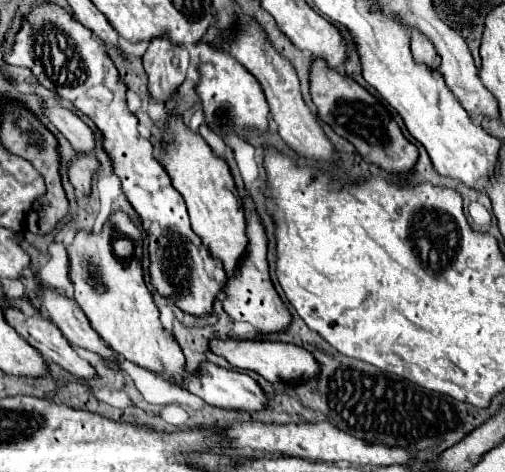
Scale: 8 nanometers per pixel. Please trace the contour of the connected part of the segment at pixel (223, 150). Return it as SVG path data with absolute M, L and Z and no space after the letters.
M201 126L201 130L199 130L199 134L203 136L203 140L211 146L211 150L213 150L213 154L217 154L219 158L223 158L227 164L229 164L229 168L237 174L237 164L235 164L235 158L233 158L233 150L223 142L223 138L219 136L219 134L215 134L209 126Z

